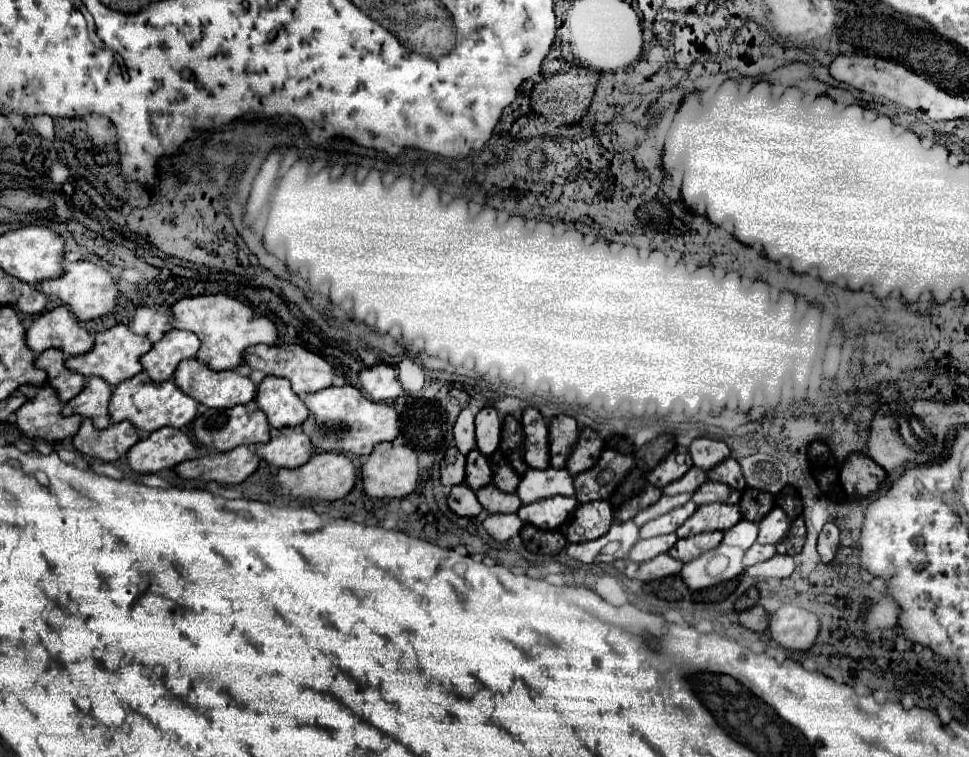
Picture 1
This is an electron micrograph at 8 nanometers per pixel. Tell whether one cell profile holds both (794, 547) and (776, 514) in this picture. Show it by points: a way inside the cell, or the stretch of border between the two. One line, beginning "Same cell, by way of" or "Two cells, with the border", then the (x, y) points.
Two cells, with the border (775, 545), (779, 543), (779, 541), (784, 537), (784, 534), (788, 531), (790, 522)

